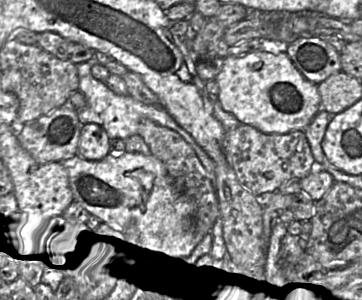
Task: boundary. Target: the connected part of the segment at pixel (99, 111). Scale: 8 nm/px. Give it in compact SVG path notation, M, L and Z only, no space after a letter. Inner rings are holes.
M94 57L90 61L76 65L79 78L79 91L84 95L86 100L86 105L82 109L76 109L79 122L82 125L89 123L98 124L106 131L110 139L118 138L123 140L132 135L138 135L139 123L144 118L150 119L161 126L171 129L172 131L179 134L195 152L202 166L207 171L207 176L209 177L216 191L214 162L208 156L208 154L196 143L194 138L182 127L180 127L162 106L144 104L134 99L130 95L118 95L110 90L105 85L105 83L95 79L92 76L91 67L96 63L97 61Z

